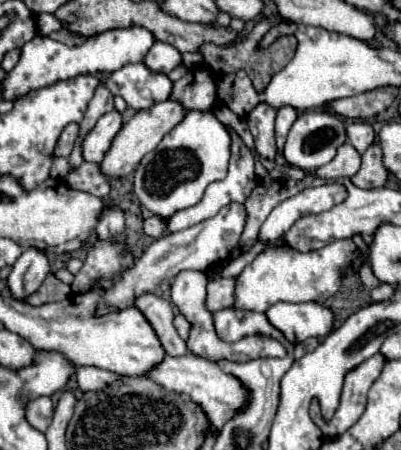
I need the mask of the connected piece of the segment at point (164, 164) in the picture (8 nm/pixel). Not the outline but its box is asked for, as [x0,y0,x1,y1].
[134,111,232,219]

